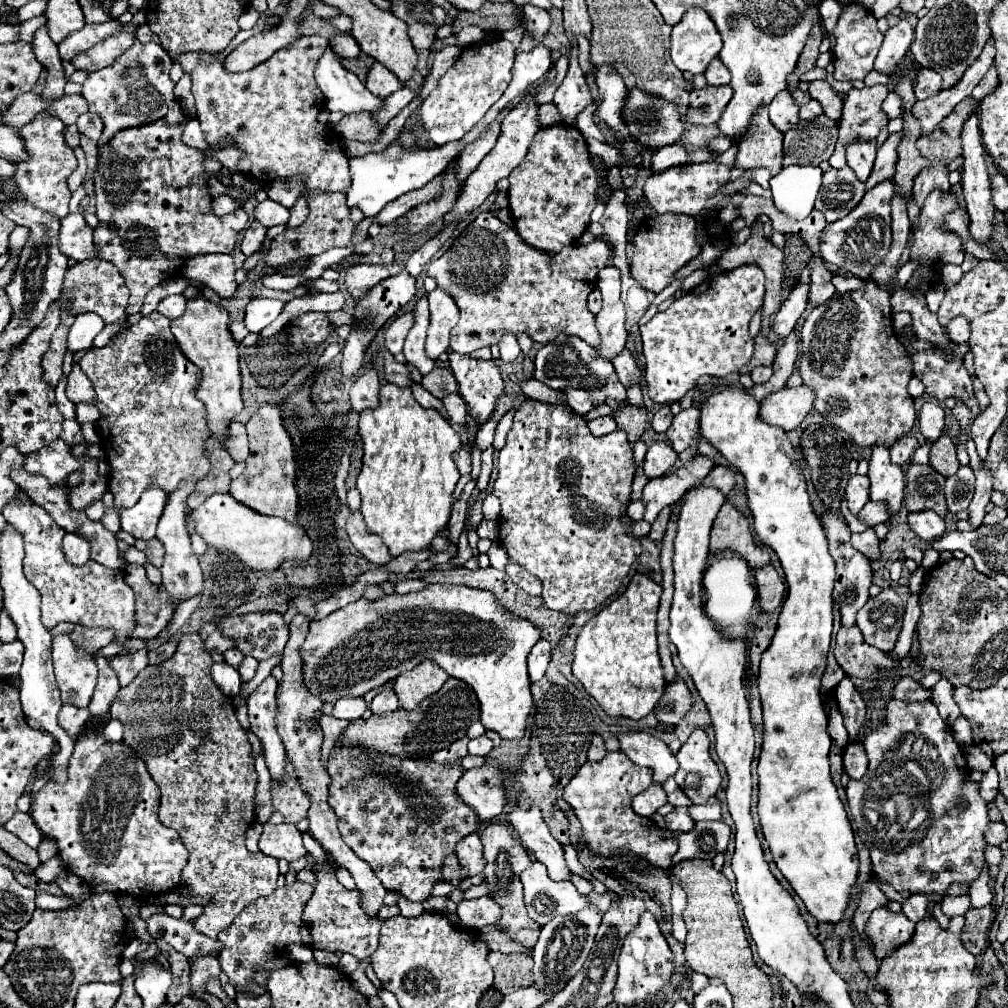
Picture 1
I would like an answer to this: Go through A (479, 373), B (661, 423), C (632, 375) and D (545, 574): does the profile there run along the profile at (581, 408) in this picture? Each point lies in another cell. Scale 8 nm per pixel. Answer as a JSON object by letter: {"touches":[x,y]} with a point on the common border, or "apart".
{"A":"apart","B":"apart","C":"apart","D":{"touches":[574,412]}}

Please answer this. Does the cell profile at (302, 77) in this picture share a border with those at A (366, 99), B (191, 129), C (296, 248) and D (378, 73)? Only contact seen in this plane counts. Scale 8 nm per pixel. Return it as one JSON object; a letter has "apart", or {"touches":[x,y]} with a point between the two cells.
{"A":{"touches":[315,79]},"B":{"touches":[203,132]},"C":{"touches":[307,204]},"D":"apart"}

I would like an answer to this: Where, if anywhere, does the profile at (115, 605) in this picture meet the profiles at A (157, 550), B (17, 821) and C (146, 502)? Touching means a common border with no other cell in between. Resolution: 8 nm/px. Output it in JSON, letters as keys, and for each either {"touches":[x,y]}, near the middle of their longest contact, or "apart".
{"A":"apart","B":"apart","C":"apart"}

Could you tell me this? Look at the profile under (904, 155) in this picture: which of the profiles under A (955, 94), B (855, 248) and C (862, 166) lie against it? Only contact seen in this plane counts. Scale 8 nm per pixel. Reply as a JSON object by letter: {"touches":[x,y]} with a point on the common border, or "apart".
{"A":{"touches":[917,120]},"B":{"touches":[894,186]},"C":"apart"}

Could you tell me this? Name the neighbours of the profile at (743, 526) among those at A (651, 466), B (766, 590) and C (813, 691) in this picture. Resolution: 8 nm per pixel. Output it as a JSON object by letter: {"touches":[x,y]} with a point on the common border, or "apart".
{"A":"apart","B":{"touches":[762,566]},"C":{"touches":[755,533]}}

